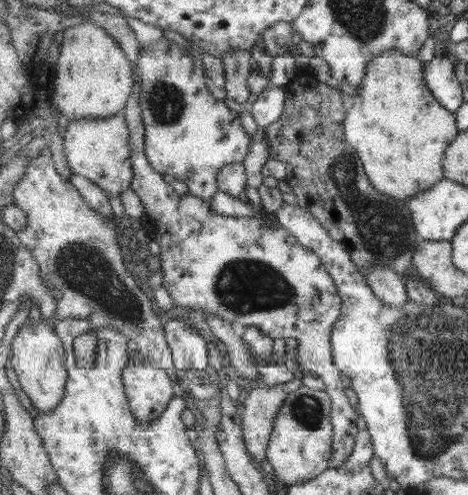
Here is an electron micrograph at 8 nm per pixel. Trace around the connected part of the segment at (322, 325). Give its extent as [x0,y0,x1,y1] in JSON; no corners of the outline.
[123,72,361,468]

